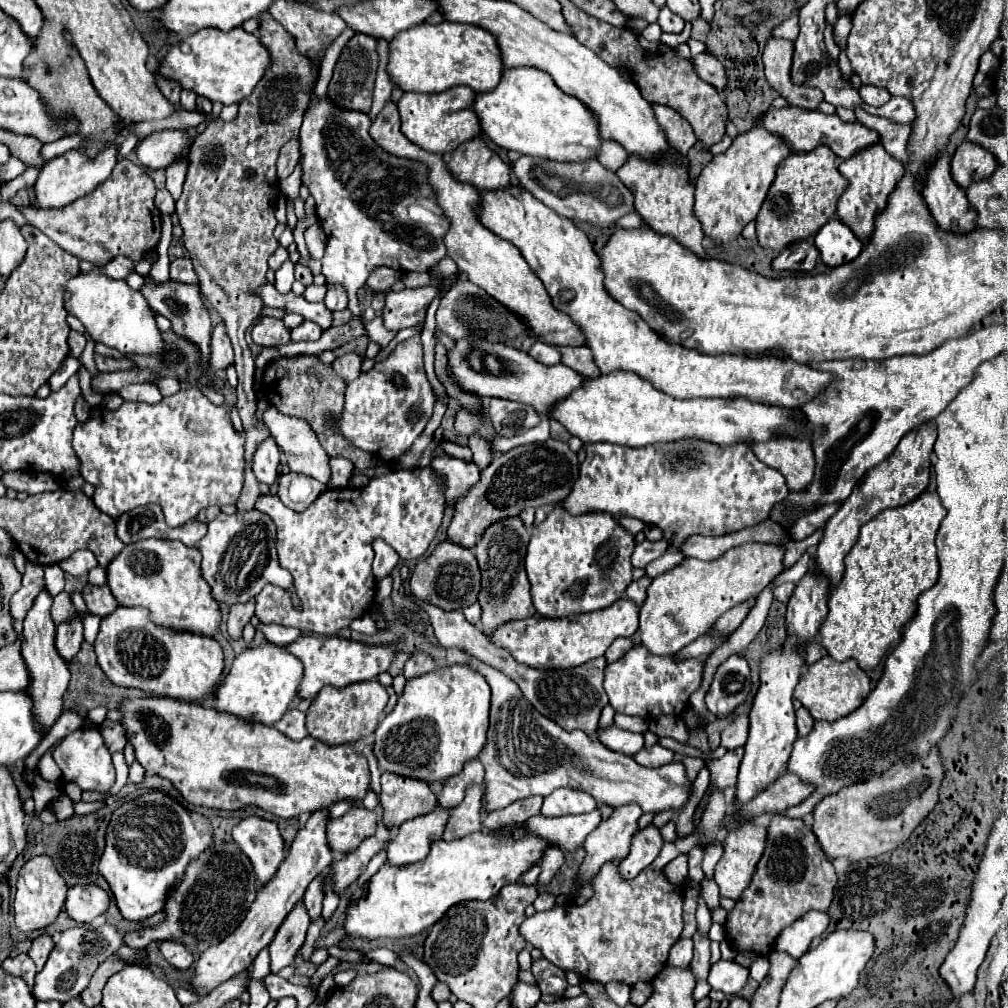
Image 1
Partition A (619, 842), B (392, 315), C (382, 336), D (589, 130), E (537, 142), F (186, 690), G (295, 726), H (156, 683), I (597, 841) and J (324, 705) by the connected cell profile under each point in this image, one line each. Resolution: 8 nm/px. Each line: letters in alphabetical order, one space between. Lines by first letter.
A I
B
C
D E
F H
G
J

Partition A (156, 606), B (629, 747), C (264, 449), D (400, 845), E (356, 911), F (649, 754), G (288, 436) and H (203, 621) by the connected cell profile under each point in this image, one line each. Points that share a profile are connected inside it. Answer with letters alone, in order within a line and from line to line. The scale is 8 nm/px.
A H
B
C
D
E
F
G

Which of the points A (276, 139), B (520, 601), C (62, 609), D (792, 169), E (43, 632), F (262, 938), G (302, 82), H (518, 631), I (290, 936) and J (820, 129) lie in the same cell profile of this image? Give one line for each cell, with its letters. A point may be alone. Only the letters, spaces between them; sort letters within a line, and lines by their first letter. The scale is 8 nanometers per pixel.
A G
B
C
D
E
F
H
I
J

